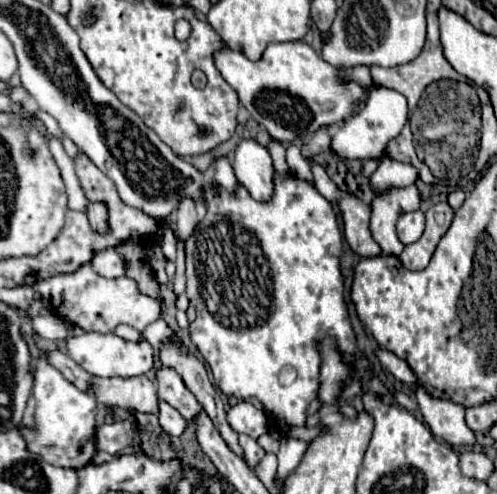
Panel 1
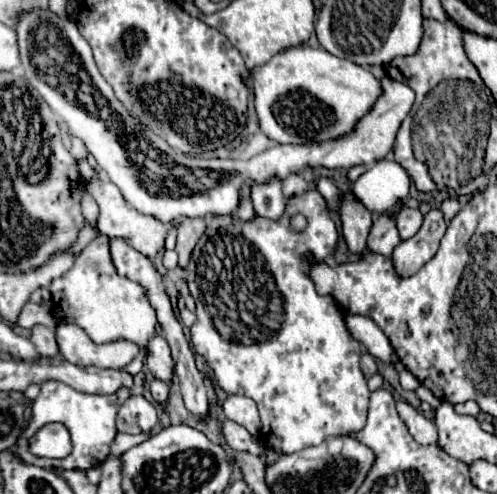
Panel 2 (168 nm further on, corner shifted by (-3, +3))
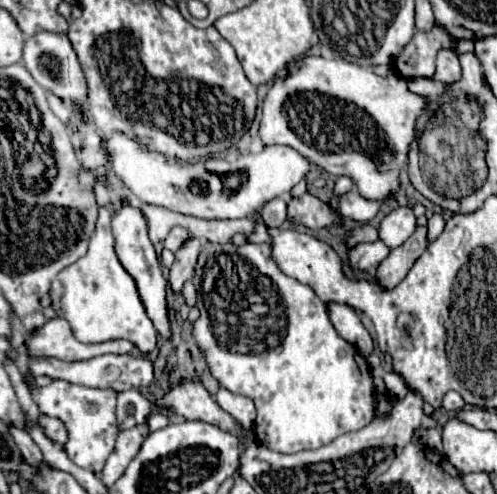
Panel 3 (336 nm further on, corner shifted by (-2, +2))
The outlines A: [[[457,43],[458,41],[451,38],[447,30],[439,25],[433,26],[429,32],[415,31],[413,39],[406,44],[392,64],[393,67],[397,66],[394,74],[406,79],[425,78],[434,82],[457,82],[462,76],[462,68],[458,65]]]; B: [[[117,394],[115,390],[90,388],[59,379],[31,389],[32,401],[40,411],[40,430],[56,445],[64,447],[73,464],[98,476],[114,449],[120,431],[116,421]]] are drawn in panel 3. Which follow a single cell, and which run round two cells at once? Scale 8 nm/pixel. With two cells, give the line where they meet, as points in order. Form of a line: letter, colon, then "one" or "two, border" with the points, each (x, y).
A: two, border (455, 49), (443, 47), (436, 54), (435, 69), (430, 78)
B: two, border (40, 413), (56, 417), (65, 427), (67, 438), (64, 446)

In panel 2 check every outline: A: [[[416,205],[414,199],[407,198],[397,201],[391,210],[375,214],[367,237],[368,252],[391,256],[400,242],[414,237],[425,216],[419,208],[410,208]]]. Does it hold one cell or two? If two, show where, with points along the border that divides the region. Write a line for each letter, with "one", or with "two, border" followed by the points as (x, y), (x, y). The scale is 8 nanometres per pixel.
A: two, border (409, 207), (405, 206), (394, 217), (397, 233), (402, 240)

